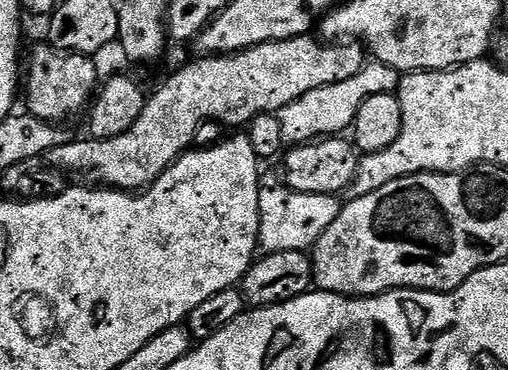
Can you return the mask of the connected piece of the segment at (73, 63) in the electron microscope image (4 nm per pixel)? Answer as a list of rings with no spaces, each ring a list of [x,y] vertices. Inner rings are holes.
[[[50,44],[39,45],[31,53],[31,66],[25,69],[26,112],[40,117],[42,121],[63,123],[66,117],[75,117],[92,104],[101,85],[96,58],[82,53],[56,55]]]

